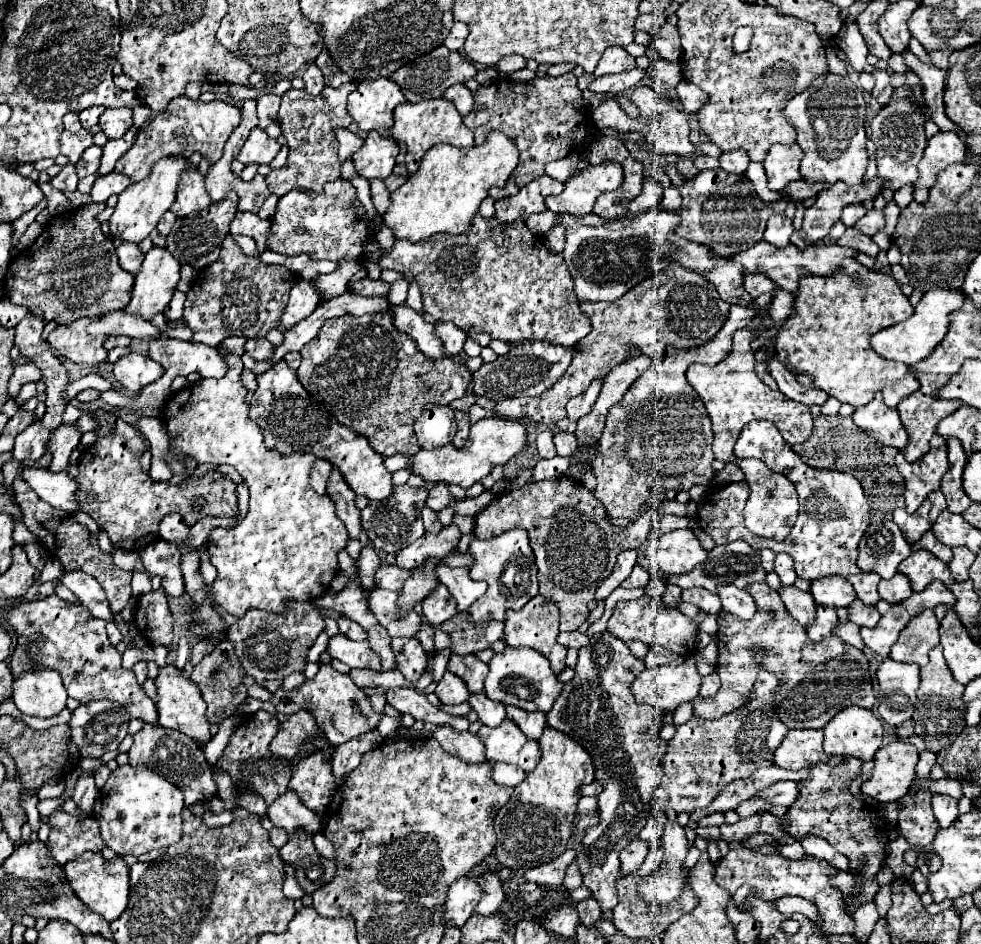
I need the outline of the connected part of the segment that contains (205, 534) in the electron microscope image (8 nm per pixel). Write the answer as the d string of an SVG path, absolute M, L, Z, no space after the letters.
M203 517L203 519L199 519L199 521L189 529L189 539L187 539L187 543L189 543L191 547L195 547L195 549L201 549L201 547L207 543L207 539L209 539L209 535L211 535L211 531L213 531L215 527L229 527L235 519L237 519L237 517L233 517L233 519Z

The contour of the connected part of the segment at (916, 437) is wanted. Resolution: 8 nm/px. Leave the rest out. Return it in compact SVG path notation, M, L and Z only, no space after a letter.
M921 381L921 387L897 405L901 421L909 433L909 441L901 449L909 463L915 463L921 459L921 455L925 455L925 451L929 451L929 441L937 429L937 423L945 419L945 415L957 411L961 405L953 401L933 399L933 391L937 387L941 387L941 383L933 385L929 381Z

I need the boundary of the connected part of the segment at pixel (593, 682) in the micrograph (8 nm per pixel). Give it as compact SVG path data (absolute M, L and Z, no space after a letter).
M609 631L597 633L589 645L579 649L575 677L561 689L547 715L549 727L573 737L591 755L597 769L595 779L605 785L599 795L601 823L585 833L583 845L577 851L583 885L593 891L593 899L599 901L603 911L617 905L615 881L619 877L619 851L639 835L653 815L651 797L663 777L661 755L667 745L659 737L663 729L661 713L657 717L653 707L637 705L629 691L643 669L645 663L621 639Z

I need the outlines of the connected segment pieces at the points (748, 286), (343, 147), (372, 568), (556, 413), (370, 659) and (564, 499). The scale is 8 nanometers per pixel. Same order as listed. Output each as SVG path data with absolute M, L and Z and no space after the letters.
M759 271L745 275L745 291L747 291L751 297L757 297L757 295L761 295L761 293L765 293L765 291L773 291L773 287L775 287L775 283L773 283L769 277L761 275Z
M335 127L335 137L339 141L339 159L351 159L353 153L357 153L363 147L363 139L355 133L351 133L349 129L343 127Z
M363 547L361 549L361 557L359 557L359 571L361 571L361 583L367 591L373 591L377 587L375 583L375 571L381 567L381 559L375 553L375 549L371 547Z
M669 267L663 275L647 279L627 291L617 303L583 303L583 311L589 315L593 331L581 341L581 345L575 345L575 355L565 375L539 397L505 399L496 403L495 410L491 411L474 404L468 412L472 424L485 417L500 416L555 425L567 417L565 405L571 397L581 395L591 381L605 379L613 367L629 357L625 345L635 345L651 359L665 355L667 345L679 349L701 347L721 331L729 315L729 303L725 303L717 291L713 291L713 285L705 283L701 275L685 271L683 267Z
M335 635L329 639L329 655L351 669L373 669L381 671L381 657L373 653L367 641L351 641L345 635Z
M559 475L545 481L527 483L521 489L497 493L487 509L475 517L473 529L477 539L491 539L517 527L527 529L539 567L539 595L551 599L559 607L561 631L577 631L579 625L587 621L587 603L593 601L595 589L611 575L615 557L621 551L639 549L653 531L651 521L655 527L655 523L667 513L679 517L687 515L687 509L677 509L677 501L671 501L671 507L665 507L663 501L657 513L651 509L627 527L615 527L605 519L607 511L595 499L595 495L579 485L579 481Z

